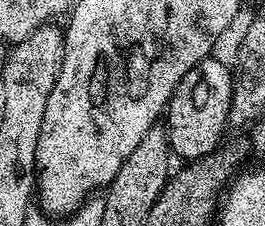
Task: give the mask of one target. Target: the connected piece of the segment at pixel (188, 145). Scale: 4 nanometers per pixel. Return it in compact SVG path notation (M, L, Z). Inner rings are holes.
M209 56L187 72L185 79L181 79L173 91L171 102L165 110L165 128L172 154L176 158L184 157L182 160L187 163L216 152L224 140L223 132L229 129L227 120L229 107L233 103L235 79L228 62L226 65L218 61L217 57Z

